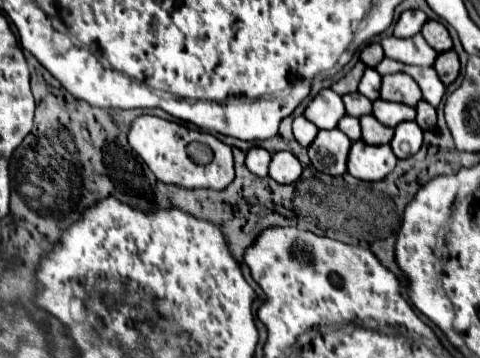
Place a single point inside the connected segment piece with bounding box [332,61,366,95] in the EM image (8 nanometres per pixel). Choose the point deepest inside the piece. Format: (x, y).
(349, 83)

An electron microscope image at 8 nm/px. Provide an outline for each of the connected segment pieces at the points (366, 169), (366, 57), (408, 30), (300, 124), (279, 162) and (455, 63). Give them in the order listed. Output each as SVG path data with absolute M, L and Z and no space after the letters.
M358 139L348 153L348 173L362 181L382 181L396 167L396 161L390 145L366 145Z
M370 43L368 47L364 47L360 59L368 65L368 67L376 67L382 59L384 59L384 51L382 51L382 45L380 43Z
M418 9L404 11L400 15L400 19L398 19L398 23L394 25L394 35L396 37L412 37L412 35L420 33L422 25L426 23L426 19L428 17L424 15L424 11L418 11Z
M304 115L294 119L294 137L302 147L308 147L314 141L316 133L318 133L318 127L312 121L308 121Z
M280 151L272 157L272 163L270 163L270 177L278 183L292 183L300 177L302 173L302 165L300 161L288 153L288 151Z
M450 49L450 51L440 53L438 59L436 59L436 63L434 63L434 69L438 71L440 81L444 85L450 85L458 77L458 73L460 73L460 61L458 61L456 51Z

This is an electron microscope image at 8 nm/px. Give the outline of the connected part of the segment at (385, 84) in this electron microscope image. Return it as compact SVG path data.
M392 73L392 75L384 75L382 77L380 99L406 103L410 107L416 107L416 103L422 99L422 91L420 91L418 83L410 75Z

